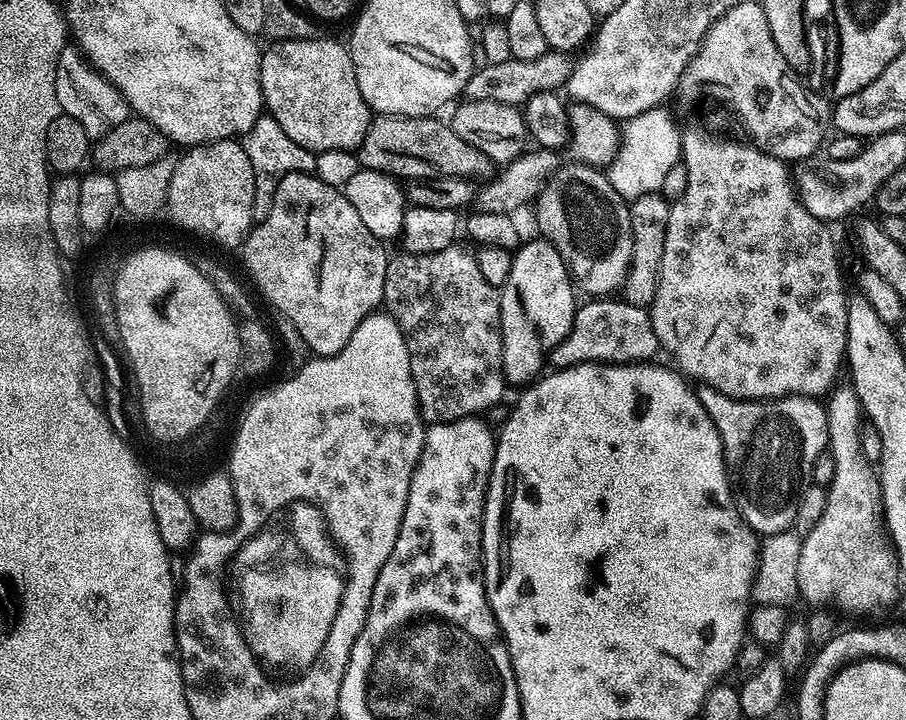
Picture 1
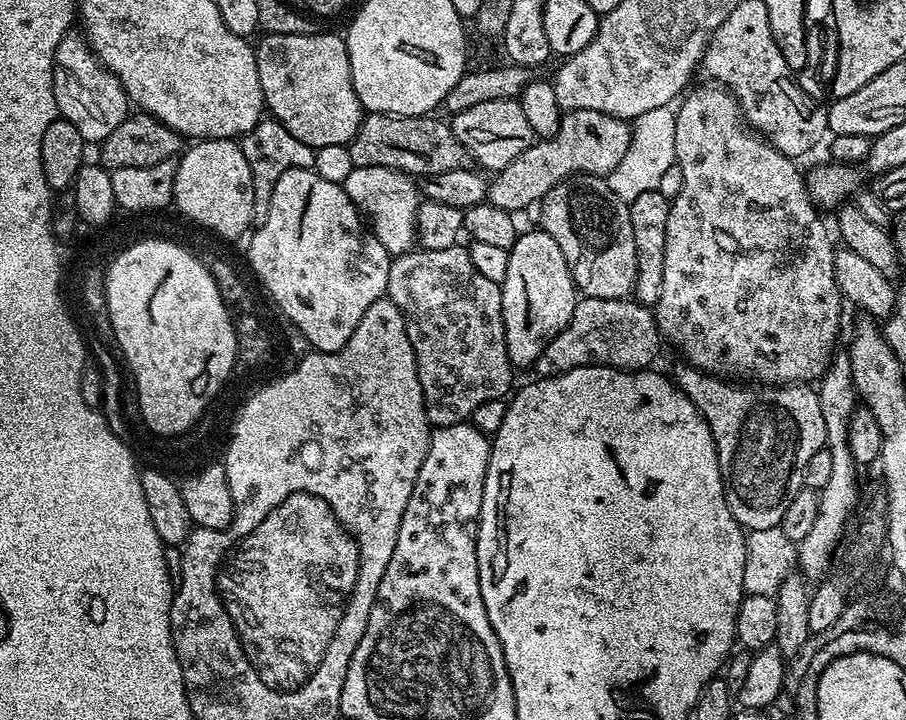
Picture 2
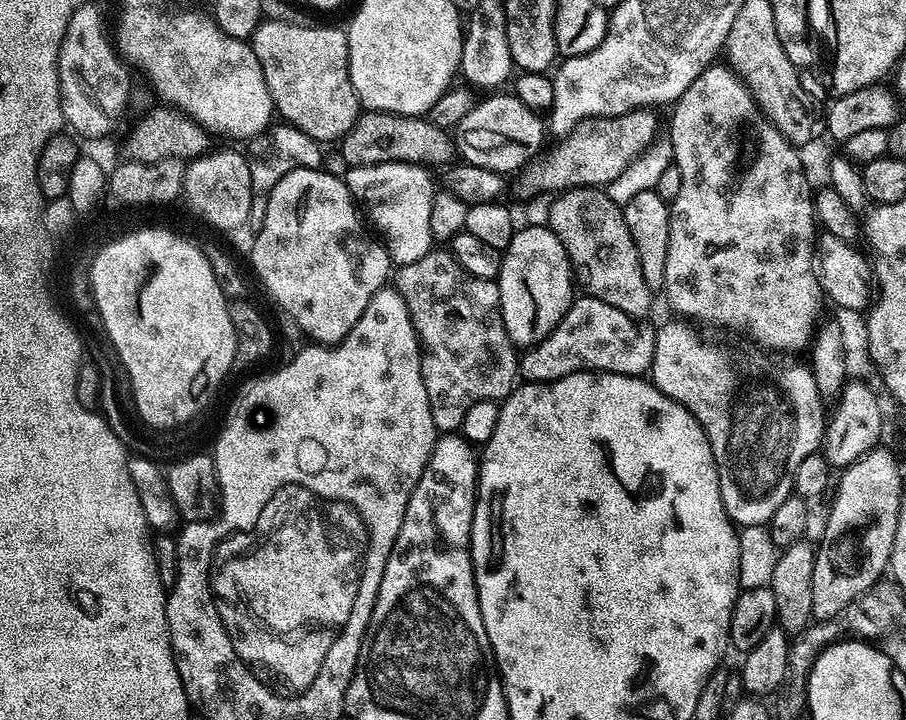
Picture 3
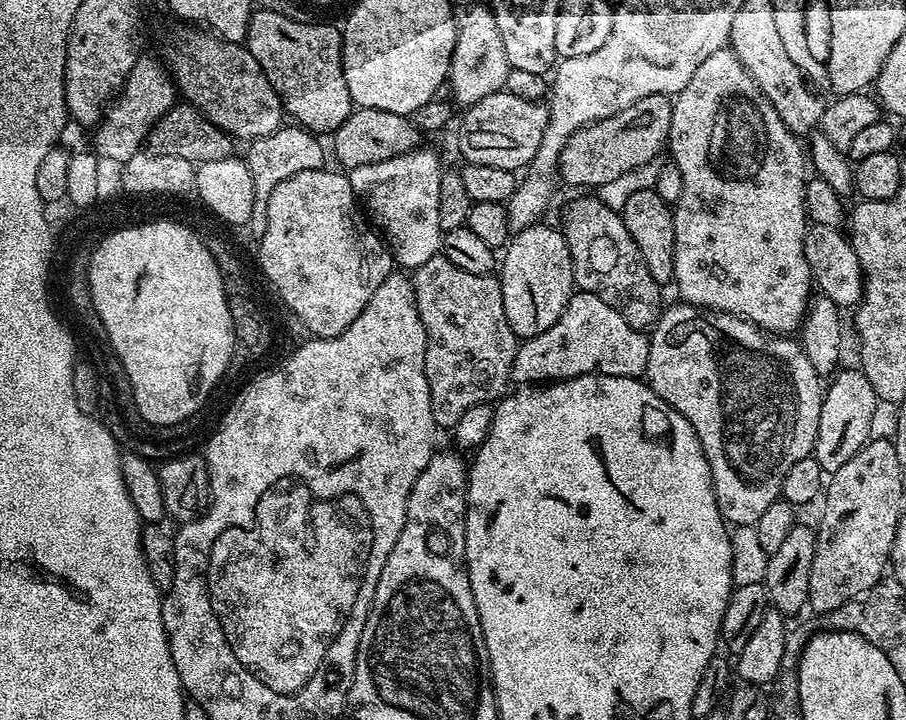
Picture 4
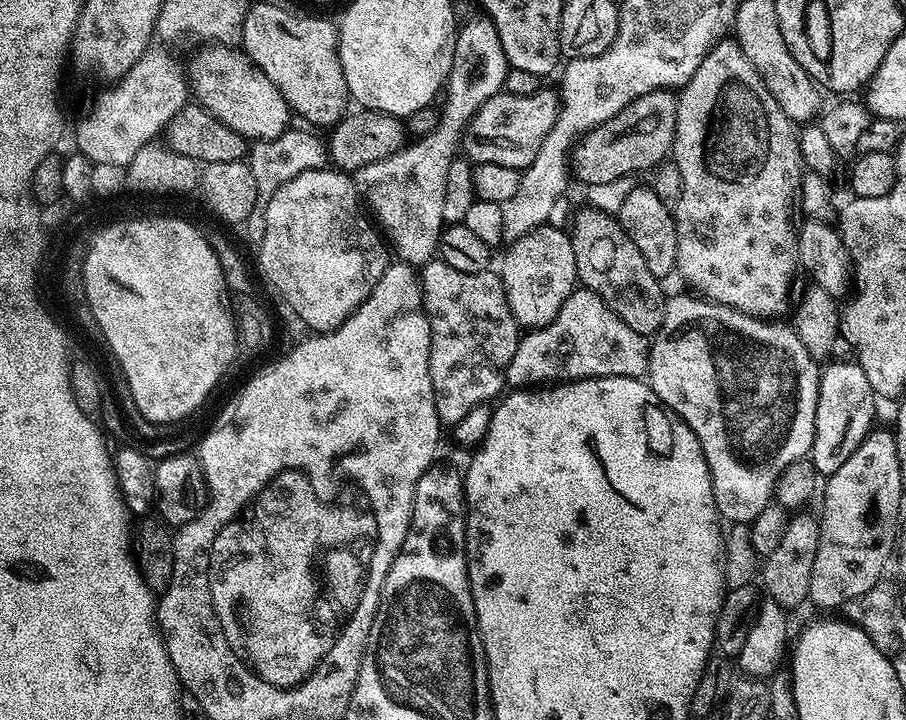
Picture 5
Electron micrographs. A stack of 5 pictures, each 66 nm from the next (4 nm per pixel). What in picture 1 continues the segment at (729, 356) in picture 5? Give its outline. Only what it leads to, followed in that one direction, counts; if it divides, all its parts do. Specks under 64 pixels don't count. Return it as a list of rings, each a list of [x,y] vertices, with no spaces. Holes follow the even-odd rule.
[[[707,386],[698,395],[722,438],[724,463],[738,485],[738,507],[744,521],[764,536],[789,531],[795,525],[800,494],[809,483],[815,459],[828,446],[825,405],[811,396],[735,400]]]

